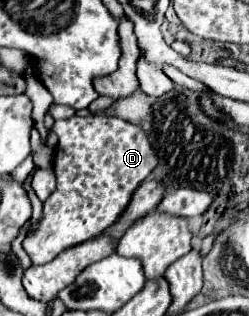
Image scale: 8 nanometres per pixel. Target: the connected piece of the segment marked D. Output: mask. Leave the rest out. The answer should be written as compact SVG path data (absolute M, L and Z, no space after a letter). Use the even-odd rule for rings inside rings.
M91 115L91 117L71 117L71 119L59 119L53 123L51 131L59 137L57 151L55 151L55 161L53 169L57 175L57 189L49 195L49 199L43 203L43 221L35 235L27 237L23 241L23 249L31 257L35 265L49 263L55 259L61 251L75 247L83 241L99 237L105 229L115 225L123 211L127 209L133 191L141 185L141 181L157 167L159 159L155 155L155 149L151 147L147 133L133 125L127 123L119 117L101 117L101 115Z

